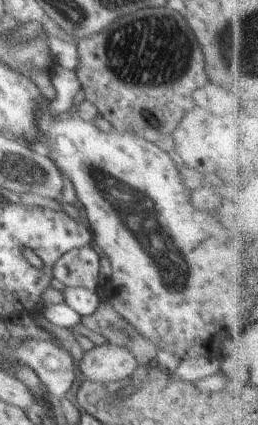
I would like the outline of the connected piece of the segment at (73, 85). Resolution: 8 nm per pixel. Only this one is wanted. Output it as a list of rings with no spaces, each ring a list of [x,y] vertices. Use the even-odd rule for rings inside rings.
[[[59,64],[53,65],[49,76],[57,92],[56,98],[49,103],[49,107],[51,107],[53,115],[57,117],[70,109],[75,95],[82,89],[82,86],[75,70],[65,69]]]

